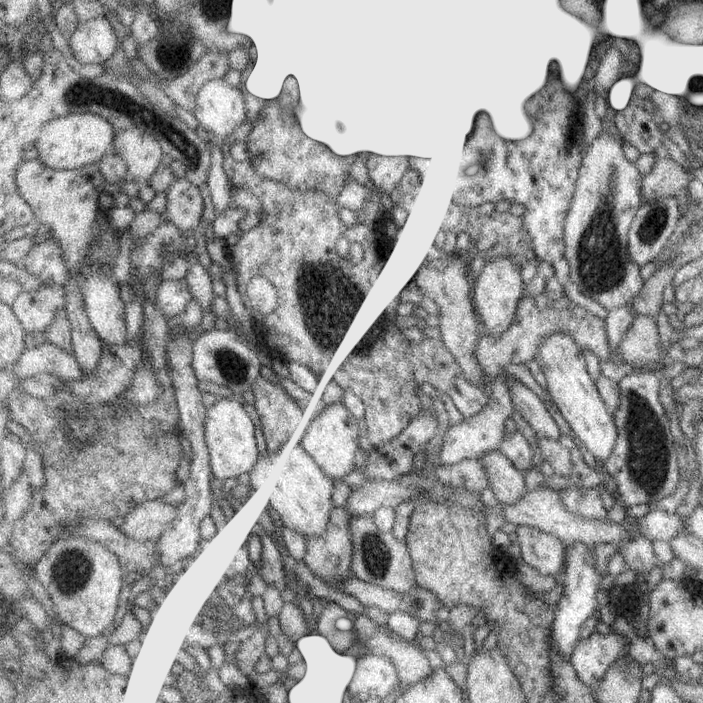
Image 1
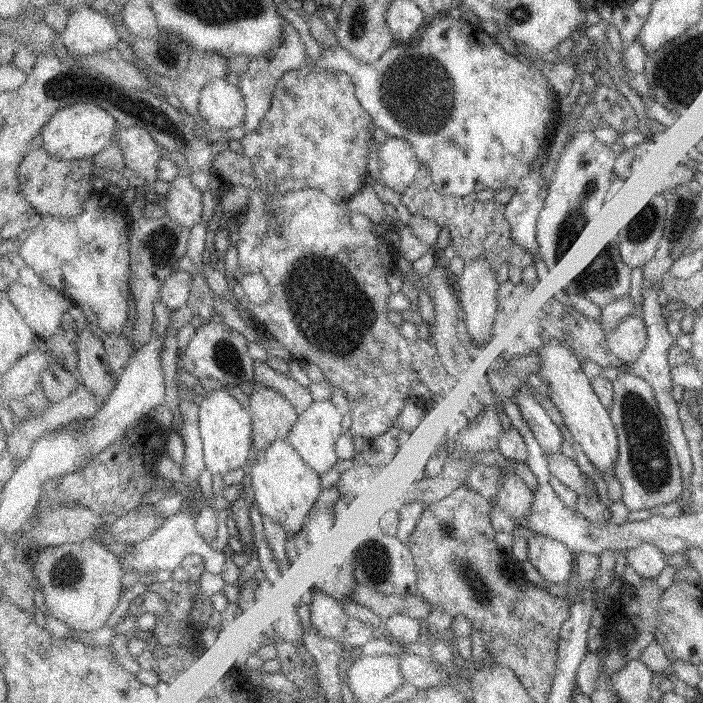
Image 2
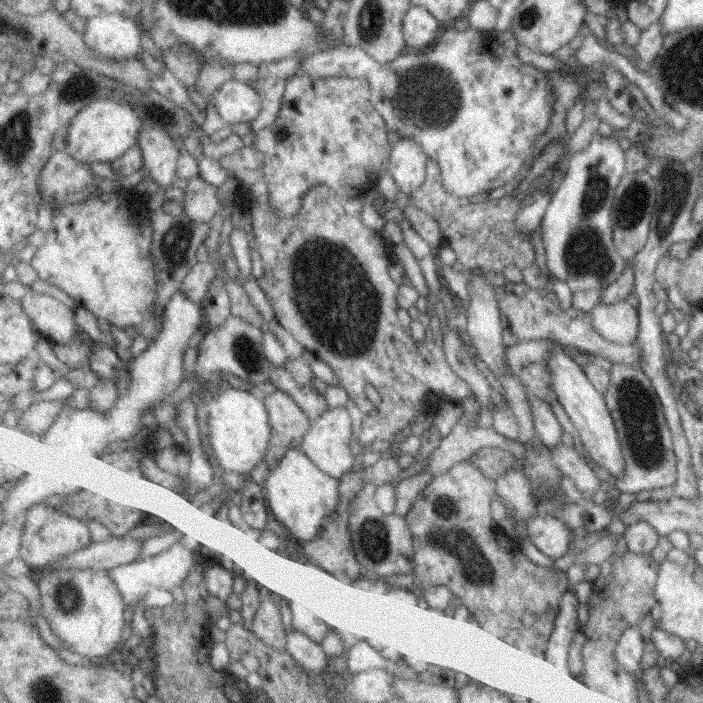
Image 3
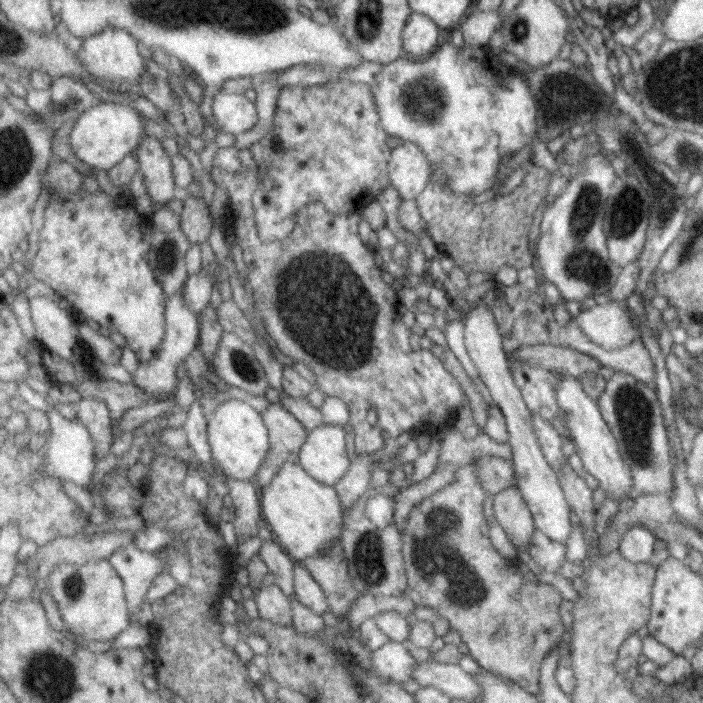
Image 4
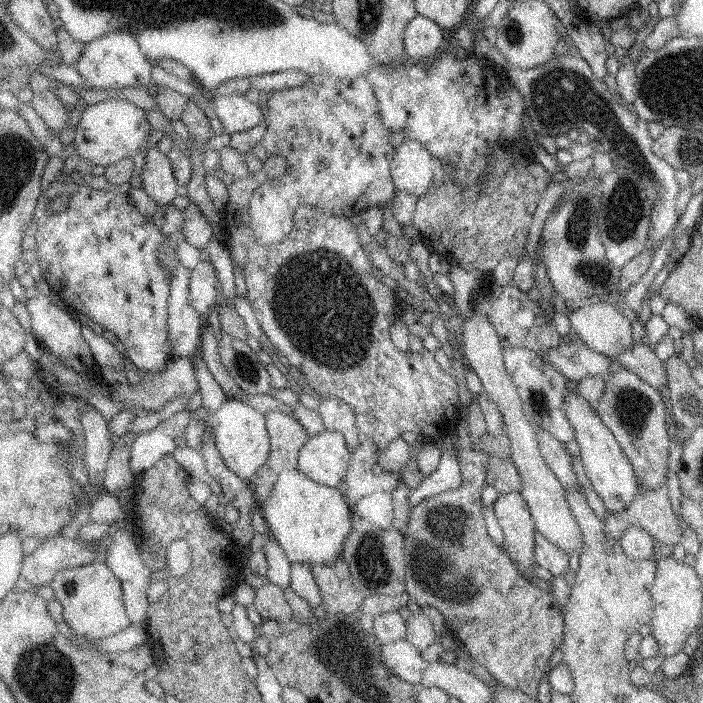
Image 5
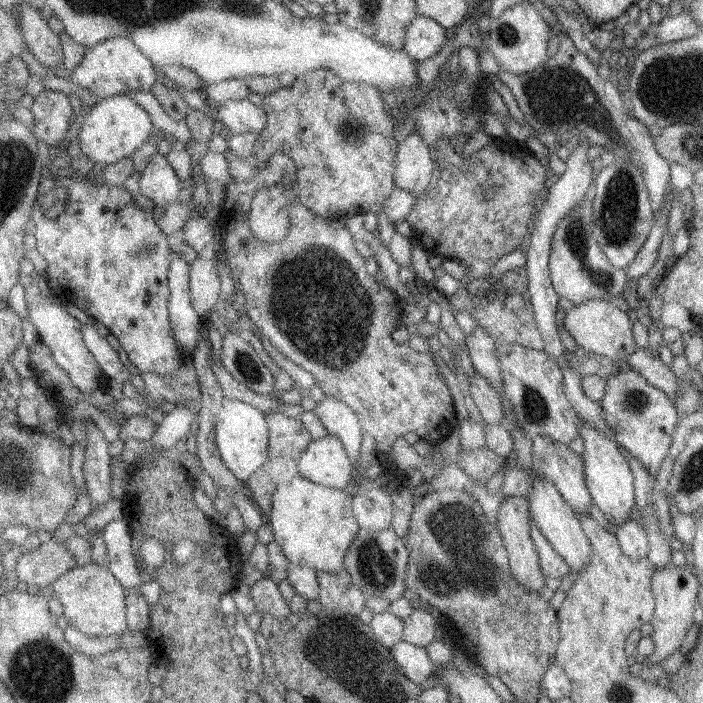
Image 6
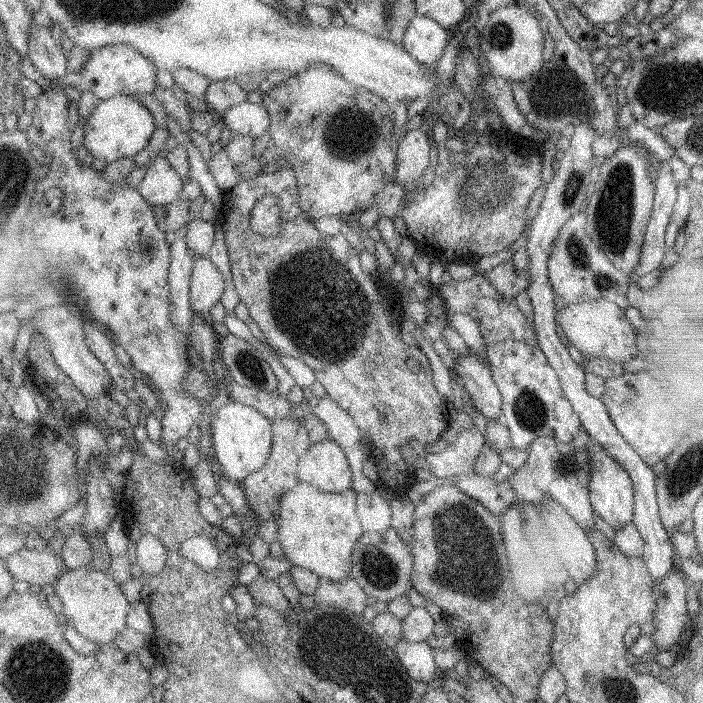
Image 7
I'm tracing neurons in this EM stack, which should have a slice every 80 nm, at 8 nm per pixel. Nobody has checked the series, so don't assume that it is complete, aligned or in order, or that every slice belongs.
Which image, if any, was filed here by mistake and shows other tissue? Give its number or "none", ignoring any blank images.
none

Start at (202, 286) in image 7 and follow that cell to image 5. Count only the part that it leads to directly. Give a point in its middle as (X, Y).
(204, 294)

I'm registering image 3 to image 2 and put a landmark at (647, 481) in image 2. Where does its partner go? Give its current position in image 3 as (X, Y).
(644, 466)

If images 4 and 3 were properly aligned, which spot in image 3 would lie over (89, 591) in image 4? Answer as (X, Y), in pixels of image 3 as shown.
(83, 605)

